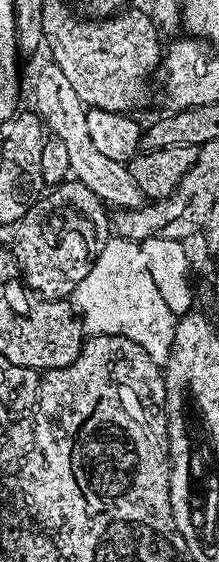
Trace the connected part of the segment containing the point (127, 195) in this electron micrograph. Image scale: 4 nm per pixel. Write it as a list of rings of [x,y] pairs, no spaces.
[[[45,62],[40,68],[40,73],[36,76],[36,81],[32,84],[32,100],[34,110],[43,119],[47,131],[51,135],[57,136],[67,147],[67,154],[70,157],[71,175],[82,182],[89,190],[94,190],[98,198],[103,200],[105,205],[113,209],[140,208],[146,198],[142,190],[138,190],[138,182],[130,174],[127,163],[114,161],[106,158],[98,152],[90,140],[90,133],[87,129],[87,112],[89,107],[78,98],[73,84],[62,74],[62,69],[58,65]]]

